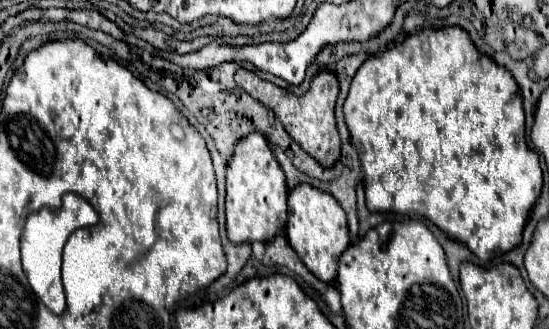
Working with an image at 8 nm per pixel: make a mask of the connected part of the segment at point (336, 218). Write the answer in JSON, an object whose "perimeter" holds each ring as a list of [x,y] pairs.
{"perimeter":[[[298,184],[288,194],[288,212],[290,216],[286,236],[290,246],[314,276],[318,276],[322,282],[334,282],[338,260],[350,244],[344,210],[340,204],[336,204],[336,198],[332,194],[322,192],[310,184]]]}

